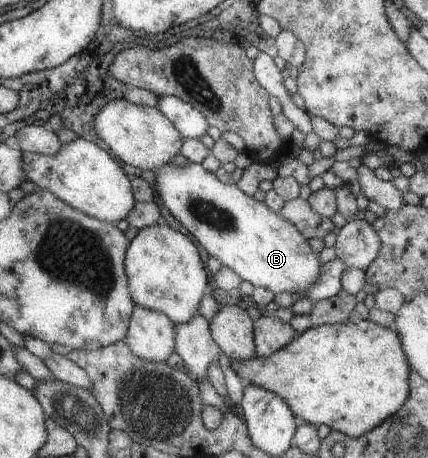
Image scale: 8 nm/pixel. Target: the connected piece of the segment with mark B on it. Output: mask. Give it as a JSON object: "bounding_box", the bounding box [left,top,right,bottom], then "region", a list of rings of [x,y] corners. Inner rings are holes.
{"bounding_box":[153,161,322,295],"region":[[[171,161],[155,168],[153,173],[157,193],[169,213],[187,229],[187,233],[209,256],[231,268],[242,280],[254,287],[269,289],[274,295],[281,292],[302,292],[316,280],[322,264],[317,254],[309,249],[307,240],[302,239],[294,225],[273,213],[264,202],[258,202],[253,196],[243,193],[234,183],[221,183],[215,173],[206,170],[201,164],[188,162],[180,167]]]}

